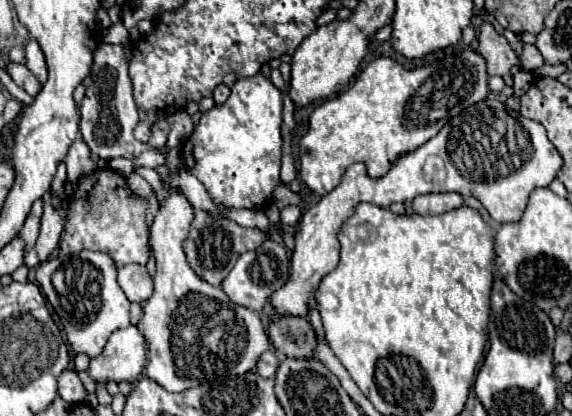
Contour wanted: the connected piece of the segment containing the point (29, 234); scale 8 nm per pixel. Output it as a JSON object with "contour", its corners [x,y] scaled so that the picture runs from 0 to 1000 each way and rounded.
{"contour":[[[61,481],[58,500],[44,529],[44,543],[37,548],[33,567],[44,577],[44,601],[54,601],[65,582],[65,563],[68,563],[68,529],[75,514],[75,481]]]}

